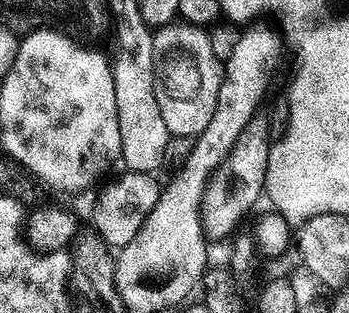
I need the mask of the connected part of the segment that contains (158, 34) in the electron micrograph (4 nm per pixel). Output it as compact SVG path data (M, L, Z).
M179 19L170 25L159 26L152 34L156 72L154 91L162 119L173 137L196 138L214 115L224 67L210 51L208 34L207 28L188 25Z

